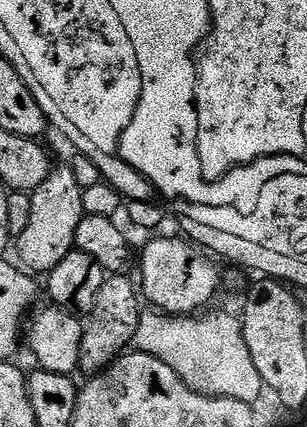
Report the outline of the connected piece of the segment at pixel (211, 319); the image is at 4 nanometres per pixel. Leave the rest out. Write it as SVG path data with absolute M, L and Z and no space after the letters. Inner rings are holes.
M161 311L143 312L133 339L133 348L147 353L160 363L168 363L192 391L205 397L227 397L254 403L264 393L260 372L252 363L245 342L242 322L226 313L203 312L201 315L171 315Z

